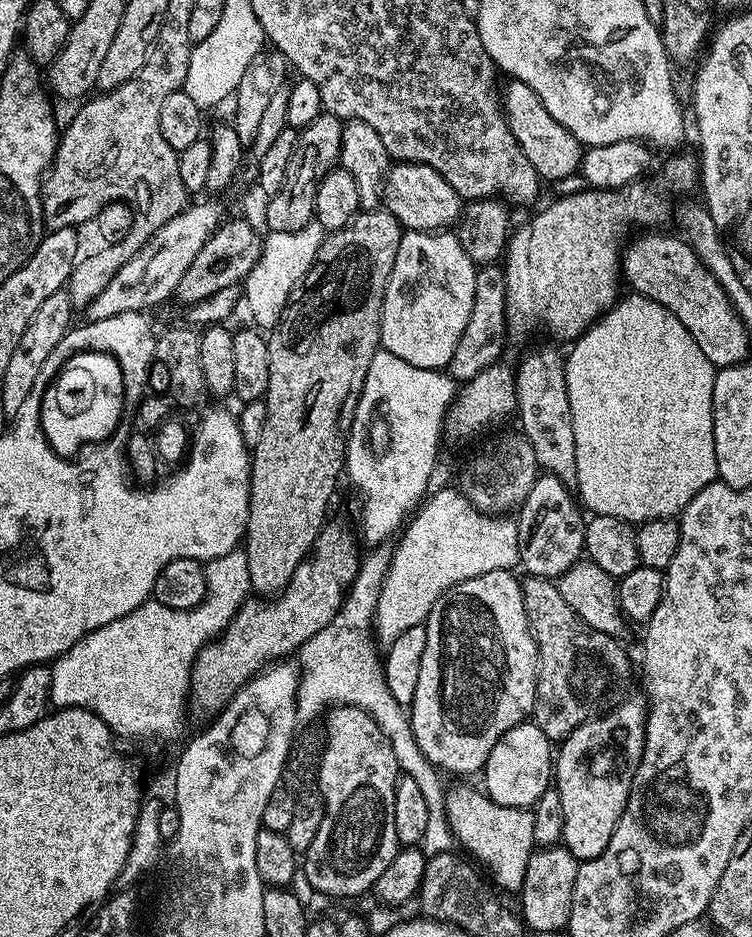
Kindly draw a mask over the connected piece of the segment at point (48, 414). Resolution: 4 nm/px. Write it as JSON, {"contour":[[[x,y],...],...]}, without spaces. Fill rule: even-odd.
{"contour":[[[80,352],[63,369],[62,378],[49,384],[41,396],[41,426],[57,449],[72,448],[75,444],[88,444],[96,432],[112,432],[122,409],[122,388],[119,383],[99,384],[96,372],[117,371],[118,365],[107,352]],[[65,424],[68,429],[60,428]]]}

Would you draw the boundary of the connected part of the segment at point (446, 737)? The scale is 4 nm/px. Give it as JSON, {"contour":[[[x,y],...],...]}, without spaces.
{"contour":[[[507,568],[483,572],[449,588],[434,605],[440,636],[435,630],[426,634],[418,688],[410,705],[412,736],[421,754],[448,772],[479,773],[500,736],[521,723],[536,705],[536,643],[528,629],[521,581],[512,574]]]}

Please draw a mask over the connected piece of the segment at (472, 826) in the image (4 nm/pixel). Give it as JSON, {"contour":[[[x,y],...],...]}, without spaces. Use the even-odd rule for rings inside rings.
{"contour":[[[456,784],[445,794],[444,816],[448,819],[448,828],[469,857],[477,856],[488,867],[489,874],[496,879],[497,889],[519,893],[526,862],[534,846],[534,818],[523,808],[507,808],[494,803],[479,787],[476,788]]]}

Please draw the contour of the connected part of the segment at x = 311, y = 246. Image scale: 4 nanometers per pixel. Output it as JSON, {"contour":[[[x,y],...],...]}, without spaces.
{"contour":[[[312,218],[293,232],[268,232],[263,237],[260,257],[248,277],[242,281],[242,300],[244,304],[248,303],[248,308],[256,319],[253,320],[255,327],[261,330],[275,328],[276,323],[280,321],[280,311],[288,303],[288,296],[316,260],[325,235],[326,229]]]}

